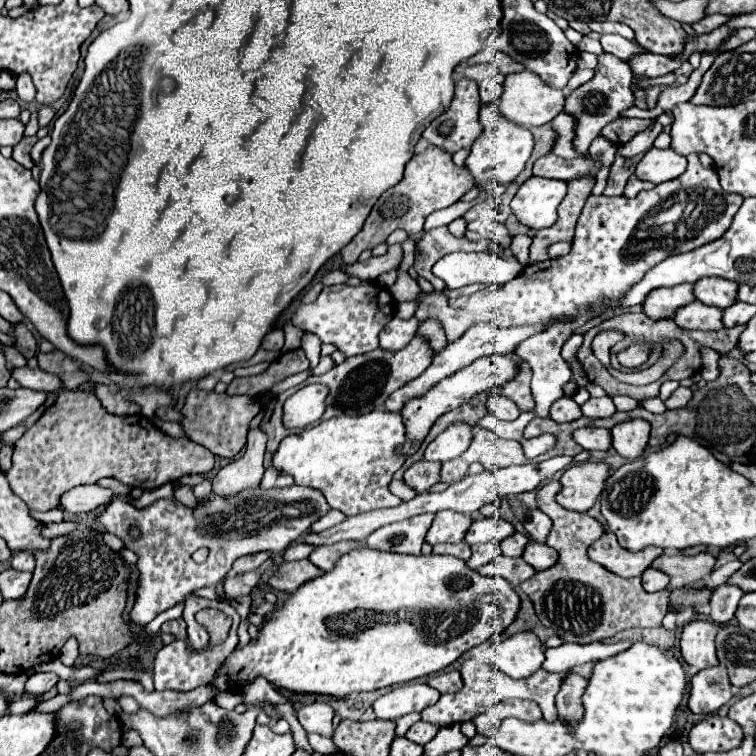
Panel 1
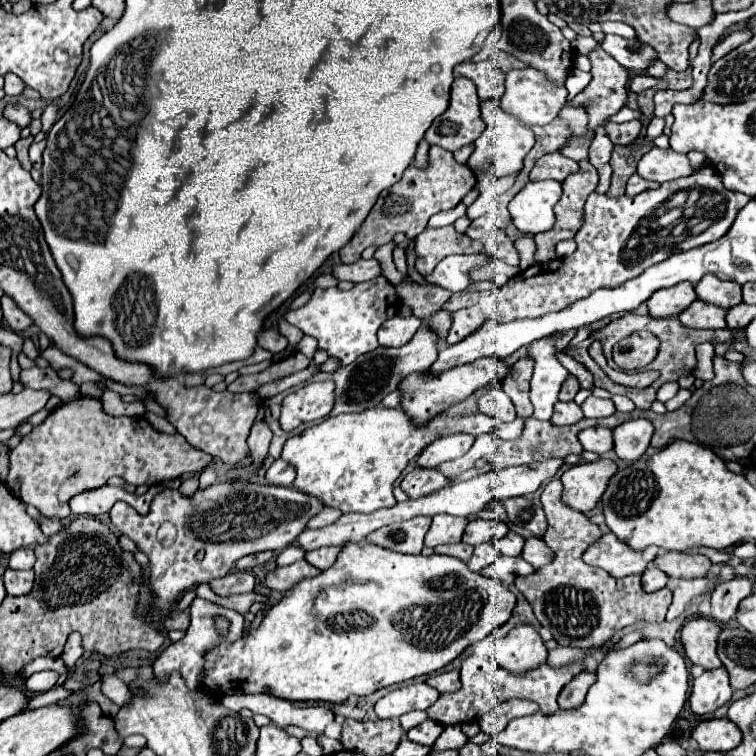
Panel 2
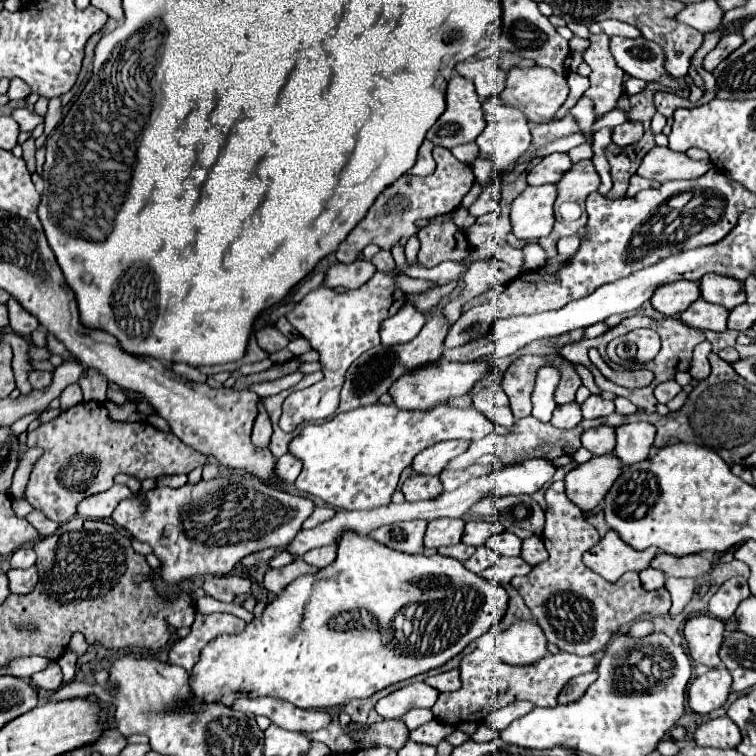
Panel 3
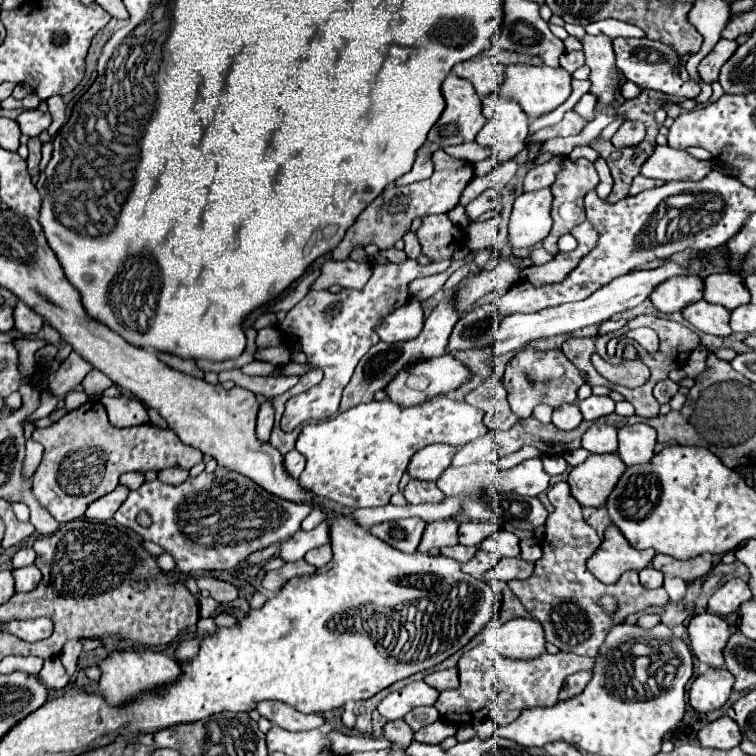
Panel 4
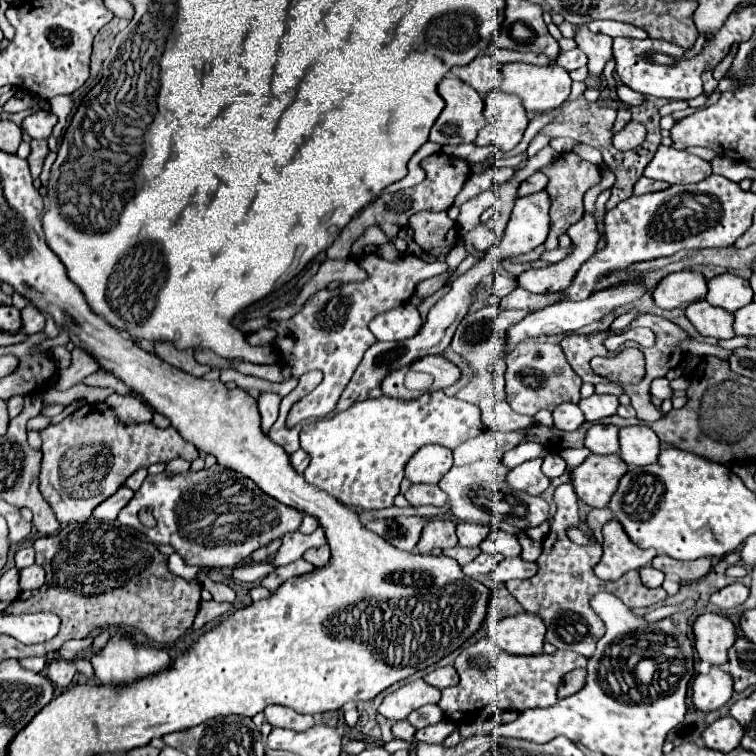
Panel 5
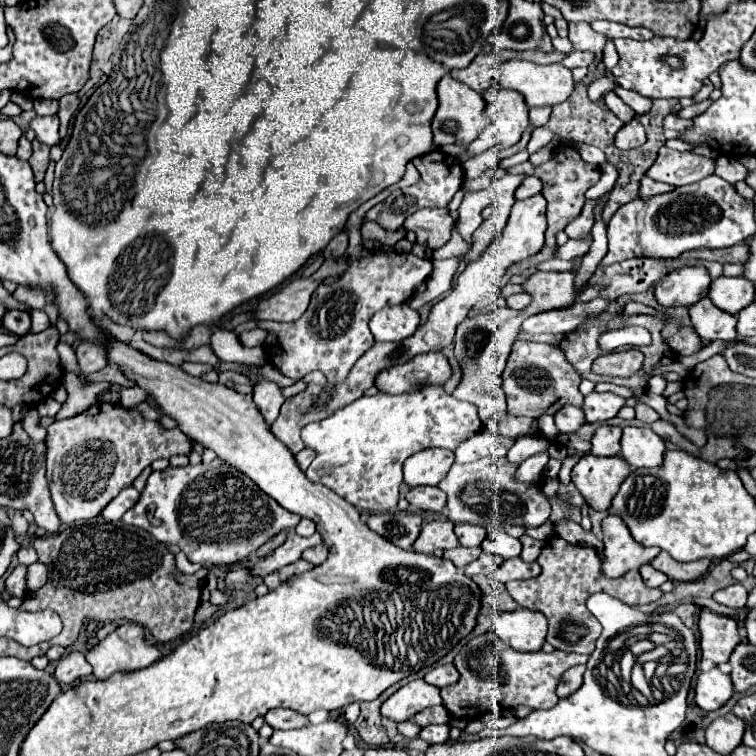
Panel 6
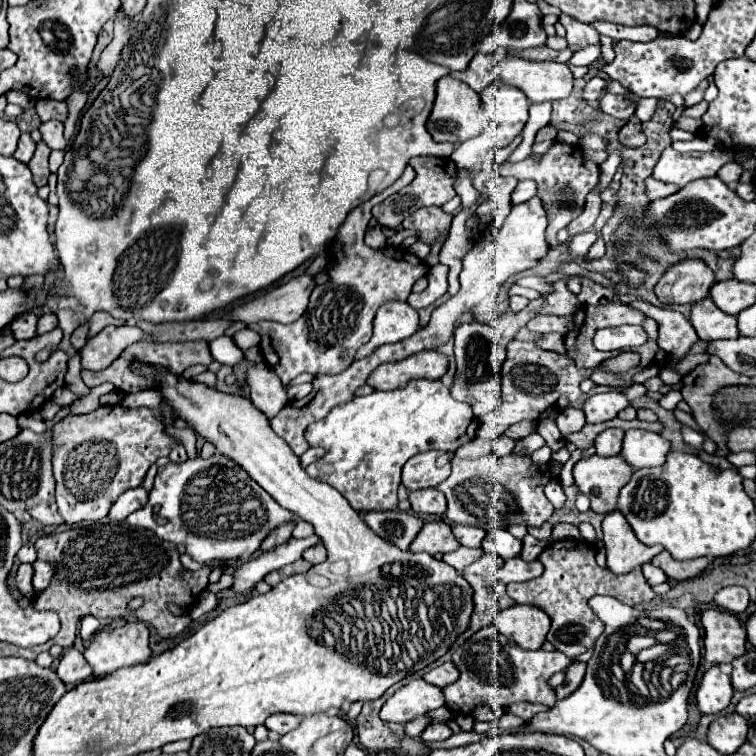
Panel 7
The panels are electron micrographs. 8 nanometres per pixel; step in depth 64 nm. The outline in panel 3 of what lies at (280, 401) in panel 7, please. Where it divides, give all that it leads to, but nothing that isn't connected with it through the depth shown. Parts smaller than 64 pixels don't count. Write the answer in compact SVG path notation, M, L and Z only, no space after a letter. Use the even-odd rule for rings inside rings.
M266 412L258 414L256 422L254 422L254 430L252 430L252 444L256 448L268 448L270 444L270 436L272 436L272 424Z

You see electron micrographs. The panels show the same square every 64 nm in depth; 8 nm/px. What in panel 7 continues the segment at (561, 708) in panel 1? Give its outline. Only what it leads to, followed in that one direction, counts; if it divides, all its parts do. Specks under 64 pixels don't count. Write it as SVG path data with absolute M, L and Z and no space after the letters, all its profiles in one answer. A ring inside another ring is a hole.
M574 662L574 664L570 664L570 668L566 670L566 680L556 688L556 696L558 696L558 698L570 696L570 694L582 684L584 670L586 670L586 664L584 664L584 662Z

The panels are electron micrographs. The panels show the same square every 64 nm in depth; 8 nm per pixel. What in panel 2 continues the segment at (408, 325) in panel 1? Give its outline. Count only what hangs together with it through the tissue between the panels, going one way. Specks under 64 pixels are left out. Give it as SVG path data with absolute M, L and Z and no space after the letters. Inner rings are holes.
M394 316L390 320L386 320L382 324L382 328L378 330L378 340L380 346L388 346L388 348L398 348L404 346L414 334L416 330L422 326L422 320L416 316Z

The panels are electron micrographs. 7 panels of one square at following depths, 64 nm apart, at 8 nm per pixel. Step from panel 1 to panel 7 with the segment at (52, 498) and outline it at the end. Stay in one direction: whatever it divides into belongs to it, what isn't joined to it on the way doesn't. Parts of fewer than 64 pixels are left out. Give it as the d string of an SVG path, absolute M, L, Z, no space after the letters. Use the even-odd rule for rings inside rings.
M100 406L90 414L66 416L52 426L52 466L56 480L56 504L66 524L100 520L108 514L116 498L128 490L140 486L146 470L160 458L168 456L178 446L178 438L166 432L166 426L154 418L148 408L124 408L124 406Z

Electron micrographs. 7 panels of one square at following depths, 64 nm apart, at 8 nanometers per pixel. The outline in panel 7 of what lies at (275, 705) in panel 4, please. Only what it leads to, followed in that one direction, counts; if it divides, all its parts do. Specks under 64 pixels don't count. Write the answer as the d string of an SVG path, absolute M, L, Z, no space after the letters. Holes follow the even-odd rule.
M278 712L278 714L272 714L264 724L268 726L268 730L272 732L272 736L282 736L286 732L290 732L292 728L298 728L300 726L300 716L296 714L286 714L286 712Z

